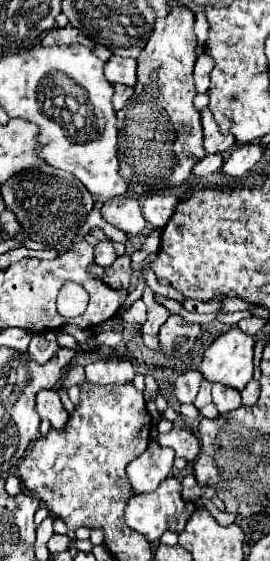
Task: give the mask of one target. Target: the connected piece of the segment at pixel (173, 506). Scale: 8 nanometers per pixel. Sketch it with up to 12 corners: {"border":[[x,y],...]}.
{"border":[[165,478],[155,492],[131,496],[125,522],[149,542],[181,532],[195,504],[181,482]]}

